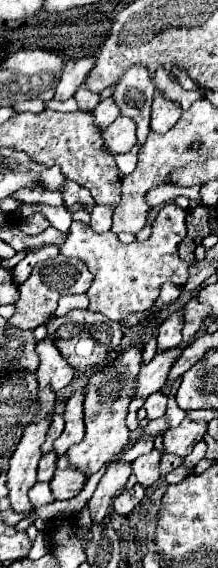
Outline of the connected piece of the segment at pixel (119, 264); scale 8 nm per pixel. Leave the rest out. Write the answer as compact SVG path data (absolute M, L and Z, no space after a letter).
M165 204L153 222L153 234L147 242L121 244L117 234L95 234L87 224L73 222L60 253L66 257L78 257L95 270L93 286L89 288L89 310L107 316L113 322L121 322L127 314L149 310L165 282L183 286L189 276L189 266L179 258L177 246L185 238L185 210L175 204Z

